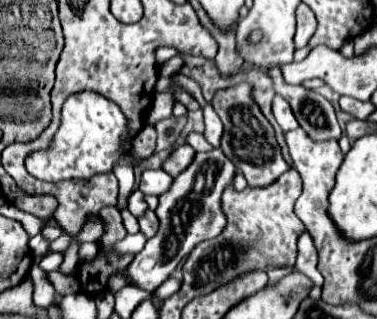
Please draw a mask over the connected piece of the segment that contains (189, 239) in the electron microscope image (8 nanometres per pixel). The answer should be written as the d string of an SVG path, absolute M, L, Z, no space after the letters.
M214 148L210 152L198 152L192 164L174 178L170 190L160 196L160 204L156 208L156 216L160 220L158 234L152 236L144 250L136 254L132 264L126 270L126 276L134 280L140 288L154 292L162 282L170 278L176 266L188 258L190 250L198 242L216 238L226 228L226 214L222 212L222 192L228 184L232 184L236 174L236 166L224 156L222 148Z

